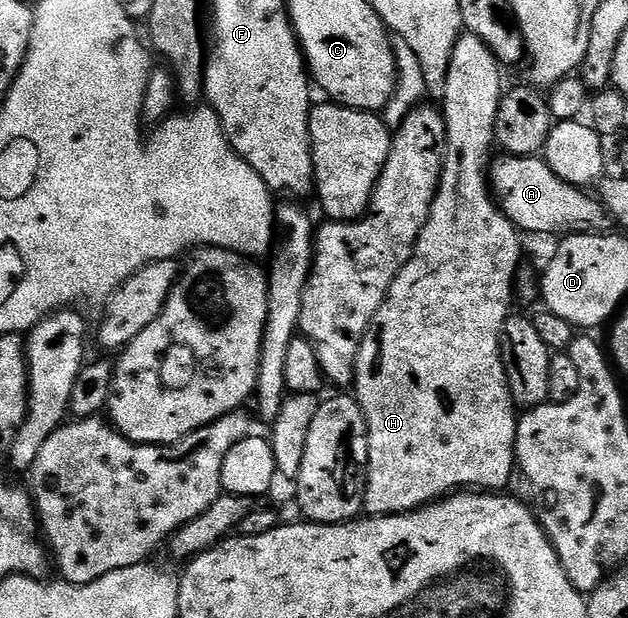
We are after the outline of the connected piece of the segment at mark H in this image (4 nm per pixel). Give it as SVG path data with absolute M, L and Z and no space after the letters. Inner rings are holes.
M463 33L459 38L456 48L452 54L452 64L448 70L448 80L446 81L446 87L444 88L444 96L440 99L440 109L443 115L446 117L446 157L442 160L442 175L440 176L440 184L438 185L438 191L434 197L434 203L430 205L430 218L424 224L424 228L420 232L420 236L416 240L414 245L414 251L412 256L408 260L408 264L404 264L404 268L396 276L396 280L392 284L392 288L388 292L388 296L384 300L382 307L376 312L376 316L370 322L370 326L366 329L366 333L362 336L362 343L358 349L358 358L354 361L354 381L352 383L353 393L358 399L358 404L361 406L364 416L366 417L366 427L368 428L368 460L370 463L366 466L366 477L368 479L366 484L366 497L364 499L364 510L367 515L370 516L385 516L387 514L409 514L411 510L419 510L421 506L428 506L432 502L439 501L455 492L462 492L469 488L474 492L502 492L505 491L506 485L509 483L509 476L512 474L512 470L516 467L516 455L514 453L514 441L518 435L518 420L519 415L516 413L516 407L514 405L514 398L510 395L510 385L506 379L506 365L502 362L502 329L506 323L506 319L511 317L512 310L510 310L510 301L514 298L514 290L516 294L516 282L514 286L514 277L518 274L518 261L522 258L522 242L520 237L520 231L513 222L510 221L507 214L503 214L491 189L490 189L490 167L492 165L492 157L490 158L490 149L495 149L495 135L494 129L496 128L497 113L500 110L501 100L503 98L504 86L502 86L502 73L504 73L504 67L499 62L498 57L491 52L488 48L488 44L484 44L484 40L480 40L480 36L475 34Z

